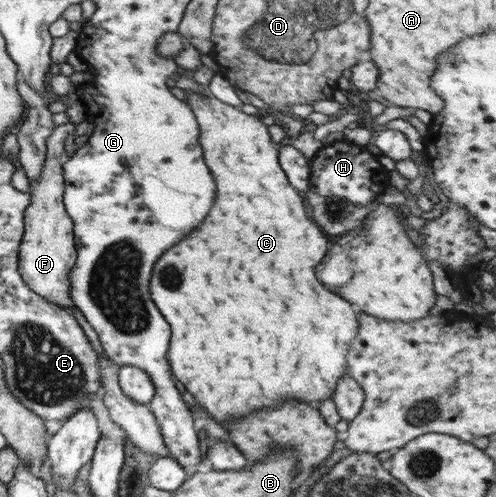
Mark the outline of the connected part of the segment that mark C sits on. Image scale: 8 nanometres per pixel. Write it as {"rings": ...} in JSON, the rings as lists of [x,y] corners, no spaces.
{"rings":[[[204,88],[204,93],[202,94],[185,90],[185,101],[197,117],[200,129],[199,140],[202,148],[204,148],[204,160],[206,160],[206,166],[210,168],[210,172],[212,172],[212,176],[216,180],[216,200],[214,200],[214,208],[204,218],[204,222],[158,258],[149,280],[152,302],[154,302],[156,308],[158,308],[166,322],[171,326],[171,339],[167,359],[172,368],[172,375],[184,384],[186,390],[192,394],[198,403],[198,406],[204,408],[214,420],[218,420],[220,425],[228,422],[228,420],[232,420],[232,418],[242,418],[242,416],[246,416],[246,414],[250,414],[250,412],[254,412],[258,408],[274,406],[276,402],[292,400],[292,398],[294,400],[304,400],[304,403],[317,407],[322,400],[332,399],[338,380],[342,376],[348,375],[348,364],[346,363],[347,350],[350,348],[350,343],[354,340],[354,337],[358,334],[359,324],[356,324],[358,313],[354,312],[352,304],[342,300],[340,296],[332,294],[330,290],[326,290],[318,282],[318,278],[314,274],[314,268],[320,264],[324,254],[330,252],[330,248],[334,246],[334,242],[338,238],[346,235],[334,236],[327,234],[324,236],[322,230],[318,234],[318,226],[308,218],[300,194],[288,184],[286,174],[280,168],[282,164],[278,164],[279,150],[277,146],[272,144],[268,130],[269,121],[261,120],[257,115],[246,114],[240,107],[220,101],[206,88]]]}

